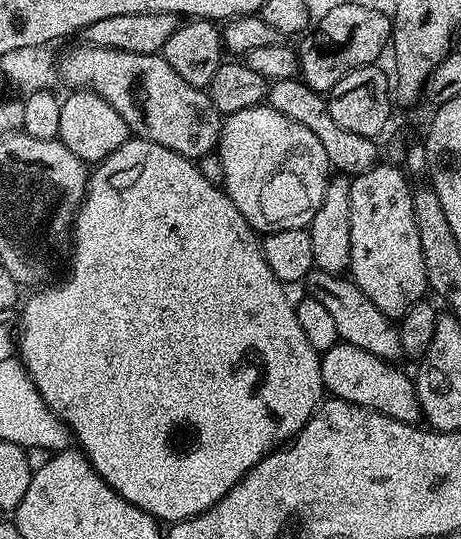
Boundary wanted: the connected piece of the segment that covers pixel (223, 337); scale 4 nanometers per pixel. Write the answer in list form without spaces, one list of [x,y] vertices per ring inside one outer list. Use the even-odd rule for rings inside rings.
[[[133,136],[126,143],[122,143],[122,147],[118,147],[105,161],[99,162],[91,170],[88,178],[88,189],[84,193],[84,199],[80,202],[79,209],[76,211],[74,224],[70,230],[72,270],[69,271],[68,278],[61,285],[48,283],[43,287],[37,288],[33,292],[36,294],[28,302],[26,302],[27,300],[23,302],[23,305],[25,304],[24,317],[22,313],[22,332],[18,337],[18,357],[23,362],[25,370],[34,383],[34,387],[41,393],[41,398],[45,401],[46,407],[71,429],[71,436],[74,438],[79,452],[87,457],[90,464],[92,464],[93,471],[113,491],[118,495],[122,495],[122,499],[134,503],[134,507],[146,511],[149,515],[156,518],[157,522],[175,523],[177,521],[185,521],[191,517],[197,517],[200,513],[205,513],[212,505],[216,505],[218,499],[222,499],[222,495],[226,495],[226,491],[233,489],[247,475],[248,470],[253,469],[263,457],[279,449],[280,446],[288,444],[300,432],[300,428],[312,418],[313,413],[316,412],[317,405],[321,404],[322,398],[325,396],[326,390],[320,374],[321,354],[317,353],[314,347],[310,347],[310,343],[306,343],[306,335],[302,335],[302,326],[298,324],[298,319],[296,318],[296,307],[293,298],[290,299],[284,294],[284,289],[286,289],[285,282],[278,280],[274,275],[274,271],[270,271],[264,254],[261,252],[261,242],[258,240],[258,237],[256,241],[255,236],[257,237],[257,234],[252,226],[238,211],[238,207],[234,207],[234,203],[229,199],[228,194],[224,192],[219,184],[212,184],[210,180],[202,175],[202,171],[199,170],[197,162],[193,158],[183,157],[174,151],[170,151],[170,147],[162,147],[158,143],[145,141],[143,137]],[[180,424],[189,425],[192,428],[193,435],[196,436],[196,442],[193,443],[192,449],[186,450],[185,453],[179,453],[172,446],[172,429],[178,428]]]

